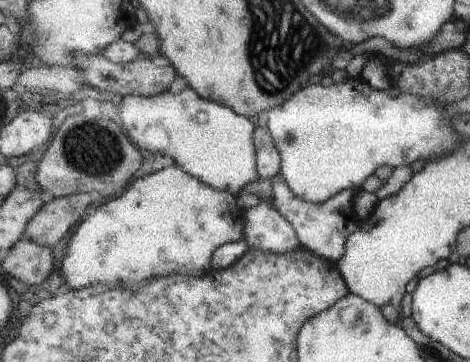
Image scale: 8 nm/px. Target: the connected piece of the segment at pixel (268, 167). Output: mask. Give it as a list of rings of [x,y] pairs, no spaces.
[[[257,127],[253,138],[257,150],[257,169],[262,180],[270,180],[279,173],[281,160],[267,127]]]

